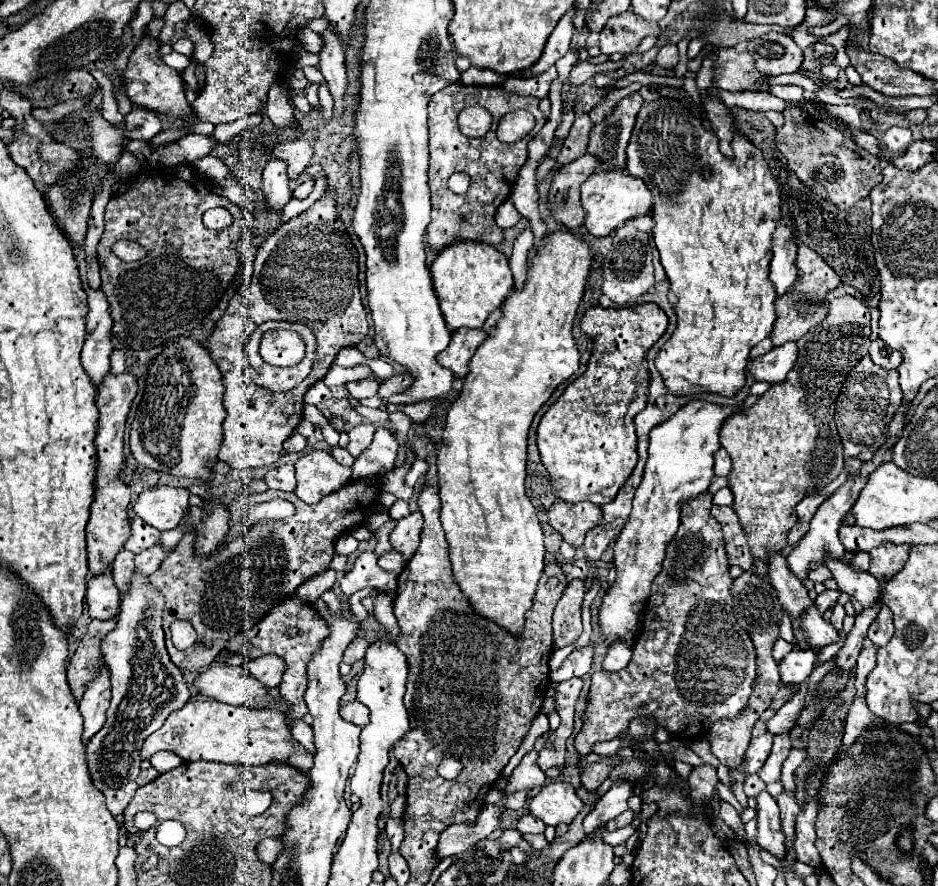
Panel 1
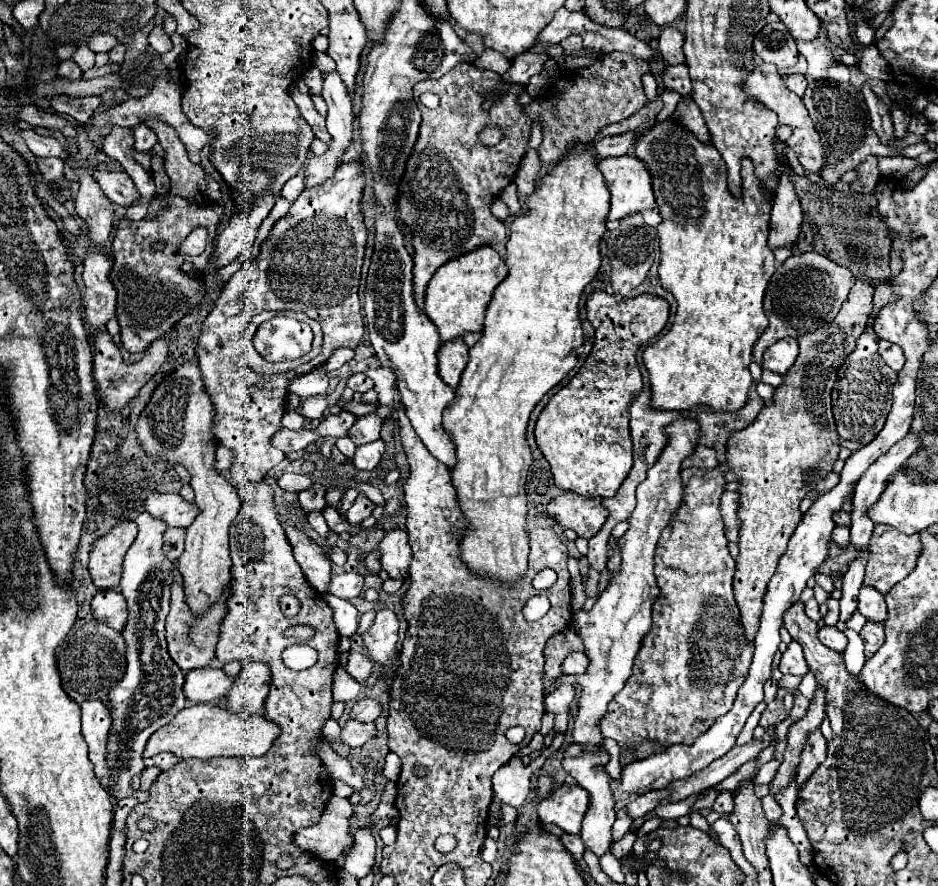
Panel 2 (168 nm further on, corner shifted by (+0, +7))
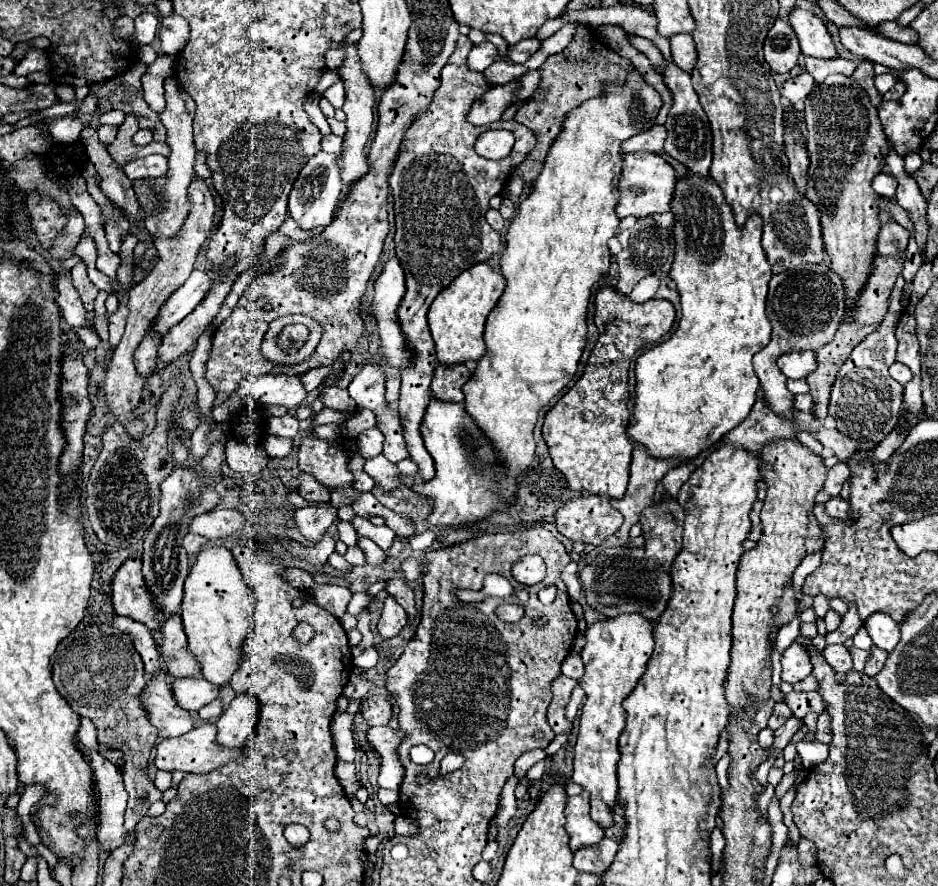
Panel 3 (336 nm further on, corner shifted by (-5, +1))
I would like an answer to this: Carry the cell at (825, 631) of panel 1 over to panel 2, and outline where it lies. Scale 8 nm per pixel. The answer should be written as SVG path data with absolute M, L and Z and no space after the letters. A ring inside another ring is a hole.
M829 625L821 627L819 639L823 645L827 645L829 649L835 649L835 651L845 651L845 647L847 647L847 637L837 627L829 627Z

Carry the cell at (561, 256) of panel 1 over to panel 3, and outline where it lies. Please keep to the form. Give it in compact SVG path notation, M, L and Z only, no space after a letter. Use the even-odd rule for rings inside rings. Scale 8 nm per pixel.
M634 69L624 85L608 85L604 95L594 97L568 111L562 131L552 143L538 179L532 183L532 193L520 203L506 233L506 249L500 257L500 273L506 279L506 289L486 319L484 341L488 353L478 361L476 373L462 387L464 403L470 417L492 439L502 455L508 473L522 475L534 457L536 443L532 429L538 411L574 377L578 359L586 345L586 311L592 285L610 267L608 239L616 235L618 215L616 203L618 181L622 171L622 143L632 135L648 131L656 123L662 107L660 93L644 81Z

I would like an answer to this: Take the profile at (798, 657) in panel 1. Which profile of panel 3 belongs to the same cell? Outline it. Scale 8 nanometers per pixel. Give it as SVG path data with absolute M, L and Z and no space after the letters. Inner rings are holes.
M792 643L784 653L782 653L782 681L794 685L802 679L806 679L812 673L812 663L808 649L802 647L802 643Z

